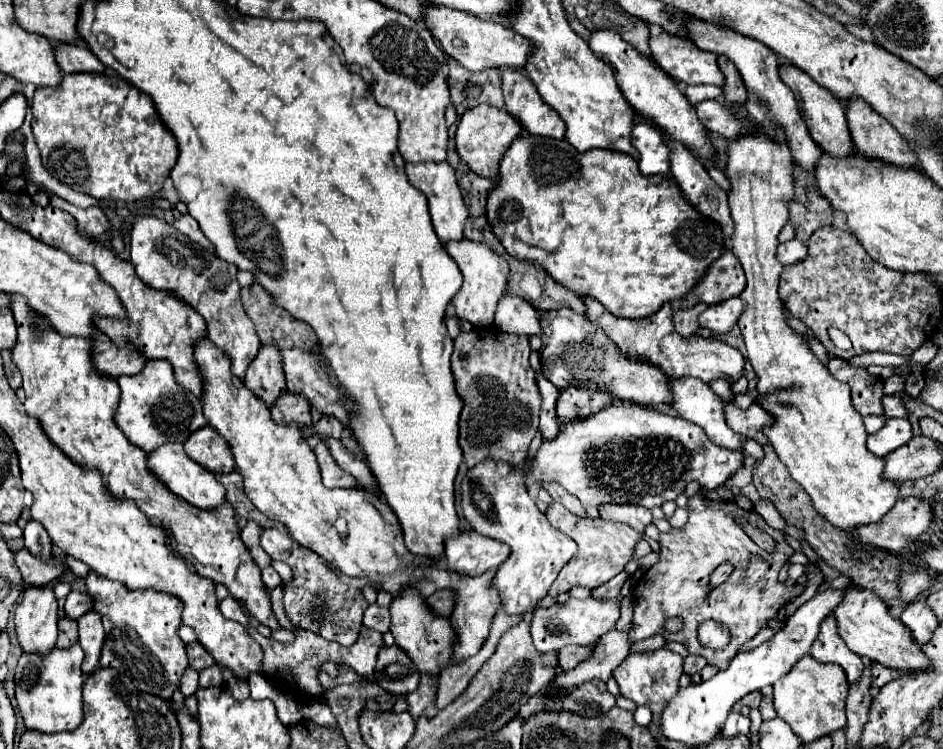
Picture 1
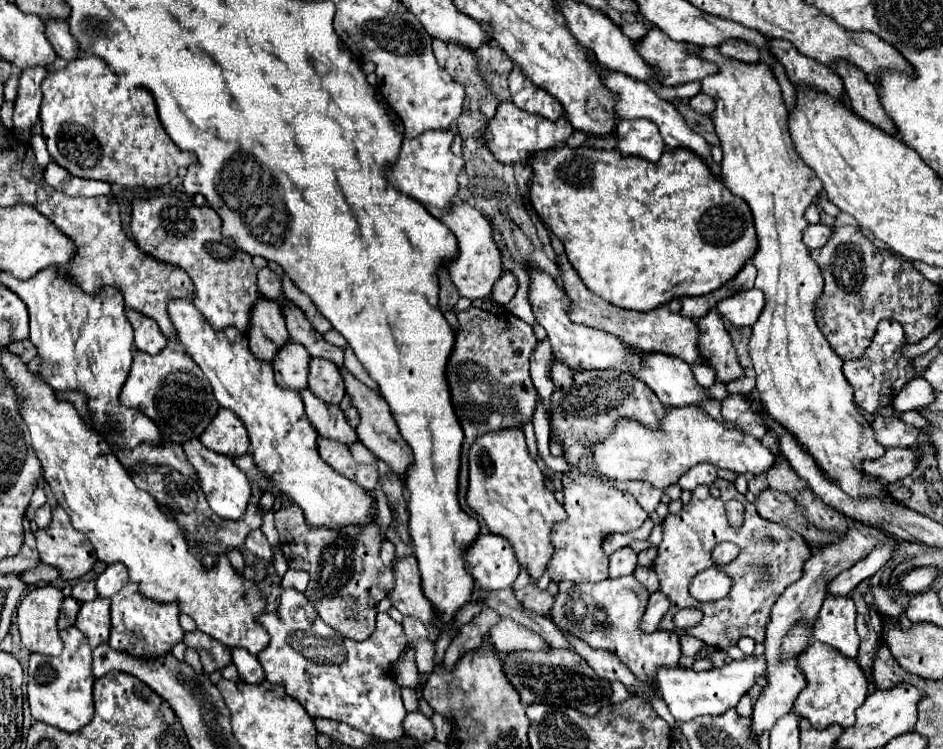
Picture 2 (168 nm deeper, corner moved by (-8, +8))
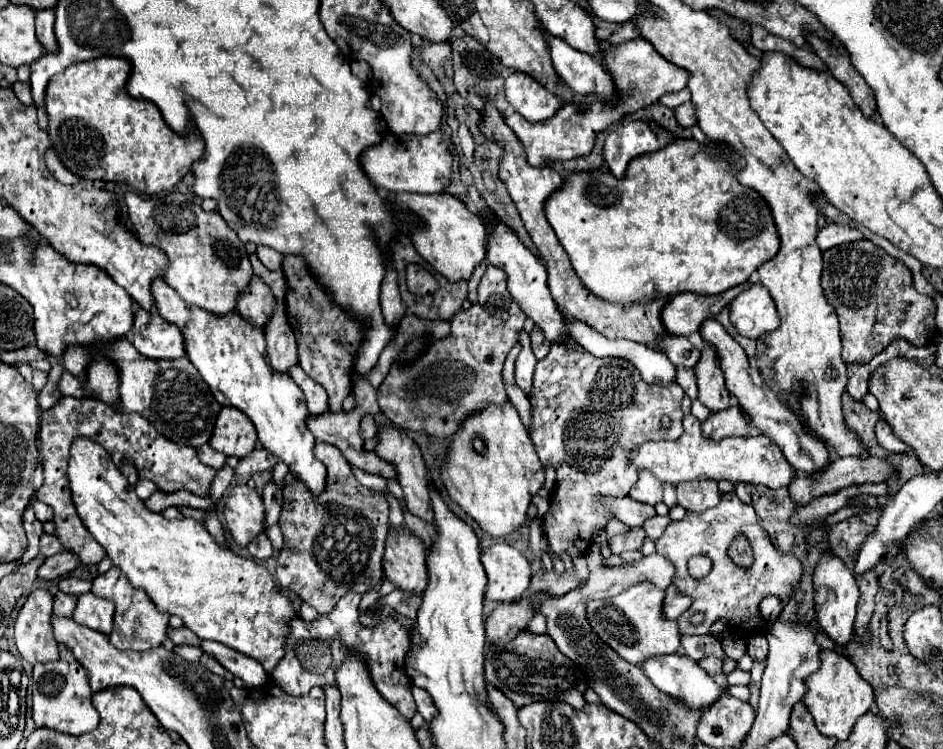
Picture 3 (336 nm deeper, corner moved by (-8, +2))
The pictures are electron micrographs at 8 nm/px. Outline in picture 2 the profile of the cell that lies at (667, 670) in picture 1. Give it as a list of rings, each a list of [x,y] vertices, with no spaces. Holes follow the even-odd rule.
[[[634,575],[604,579],[598,583],[580,583],[570,587],[564,593],[558,593],[558,599],[550,611],[554,625],[562,631],[570,631],[576,637],[588,641],[594,649],[606,649],[620,657],[620,661],[632,669],[632,673],[642,681],[654,681],[656,669],[660,665],[678,665],[680,659],[680,641],[672,631],[640,631],[640,617],[648,605],[648,589],[640,585]]]

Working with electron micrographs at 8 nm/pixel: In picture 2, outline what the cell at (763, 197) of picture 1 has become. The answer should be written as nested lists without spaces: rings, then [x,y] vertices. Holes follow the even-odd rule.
[[[700,47],[700,57],[706,61],[714,61],[718,67],[716,75],[704,77],[702,93],[714,99],[714,113],[710,113],[714,131],[720,139],[720,149],[724,153],[722,159],[722,177],[724,185],[746,199],[752,209],[756,231],[758,231],[758,251],[752,257],[752,265],[758,269],[756,289],[760,289],[766,297],[764,311],[760,319],[752,327],[752,337],[748,343],[748,353],[756,371],[756,391],[766,411],[790,433],[796,435],[800,445],[816,459],[822,471],[834,479],[850,497],[888,497],[882,483],[868,477],[862,471],[864,459],[878,459],[884,453],[884,447],[876,441],[876,435],[870,423],[862,417],[858,405],[854,403],[854,391],[848,385],[842,365],[844,359],[836,355],[826,337],[822,335],[816,323],[816,301],[820,299],[824,279],[820,267],[812,261],[810,249],[802,241],[802,233],[808,227],[804,219],[806,209],[816,201],[822,191],[822,181],[804,165],[804,161],[794,153],[790,135],[788,135],[788,109],[782,99],[780,85],[766,63],[742,63],[730,57],[720,55],[718,47]]]

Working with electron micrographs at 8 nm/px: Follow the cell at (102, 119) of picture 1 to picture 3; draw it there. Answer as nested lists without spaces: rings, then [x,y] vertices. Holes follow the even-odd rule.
[[[102,57],[94,61],[76,63],[66,71],[54,75],[46,87],[48,135],[62,165],[80,179],[128,183],[140,193],[154,195],[172,189],[190,171],[192,163],[202,157],[204,143],[198,133],[188,135],[188,139],[176,135],[164,123],[158,107],[152,101],[132,99],[126,93],[128,75],[130,65],[120,57]]]

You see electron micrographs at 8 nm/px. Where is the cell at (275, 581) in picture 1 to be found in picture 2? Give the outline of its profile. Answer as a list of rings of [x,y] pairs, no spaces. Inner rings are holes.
[[[254,529],[254,531],[248,533],[248,537],[246,537],[246,547],[248,547],[254,555],[258,555],[260,559],[272,561],[272,549],[270,549],[270,543],[268,543],[266,535],[264,535],[260,529]]]

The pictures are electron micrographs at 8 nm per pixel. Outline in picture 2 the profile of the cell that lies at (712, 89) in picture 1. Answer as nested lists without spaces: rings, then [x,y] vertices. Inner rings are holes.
[[[684,83],[684,85],[676,85],[676,99],[688,99],[700,93],[700,83]]]

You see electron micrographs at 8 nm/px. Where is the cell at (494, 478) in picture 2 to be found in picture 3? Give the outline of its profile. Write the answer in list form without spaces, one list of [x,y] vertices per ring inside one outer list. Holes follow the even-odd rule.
[[[506,403],[500,407],[488,407],[480,411],[480,415],[472,415],[466,419],[464,427],[452,437],[452,447],[448,451],[446,461],[442,463],[442,481],[448,489],[448,495],[492,537],[506,537],[510,533],[520,531],[528,521],[528,505],[532,497],[544,487],[544,467],[534,451],[534,445],[522,425],[518,411]]]

